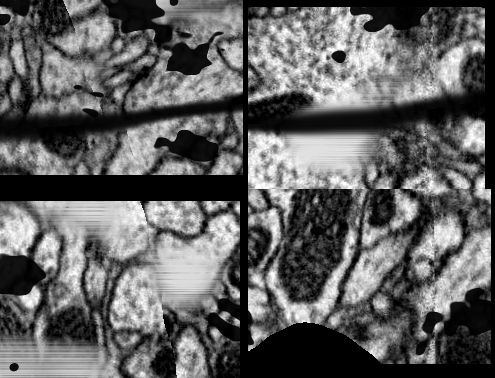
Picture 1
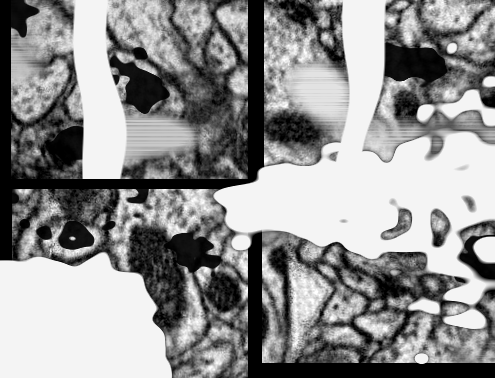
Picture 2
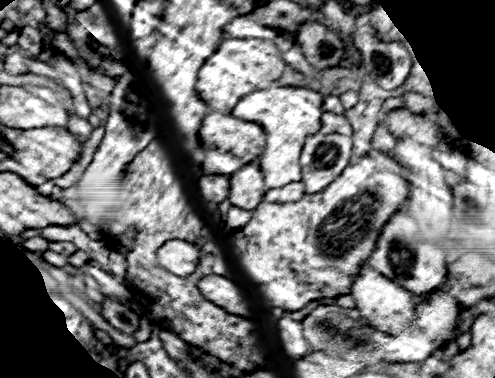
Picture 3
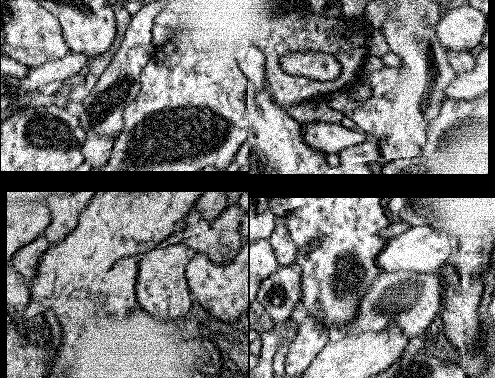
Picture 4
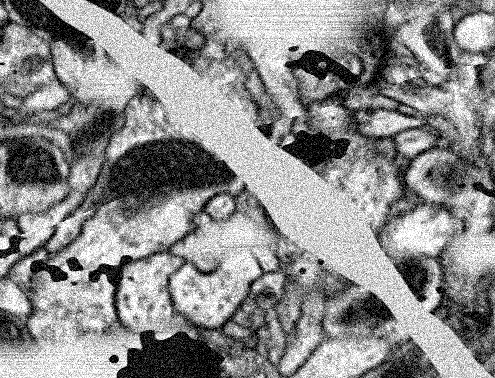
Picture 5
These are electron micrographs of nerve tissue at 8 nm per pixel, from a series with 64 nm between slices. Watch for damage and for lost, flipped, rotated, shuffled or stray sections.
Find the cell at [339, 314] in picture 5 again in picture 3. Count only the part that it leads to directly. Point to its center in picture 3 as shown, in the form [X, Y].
[416, 263]

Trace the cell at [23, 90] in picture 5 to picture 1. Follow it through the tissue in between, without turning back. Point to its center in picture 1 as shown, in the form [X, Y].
[93, 34]

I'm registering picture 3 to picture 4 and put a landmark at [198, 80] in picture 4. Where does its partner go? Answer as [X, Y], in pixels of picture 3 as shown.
[168, 197]

